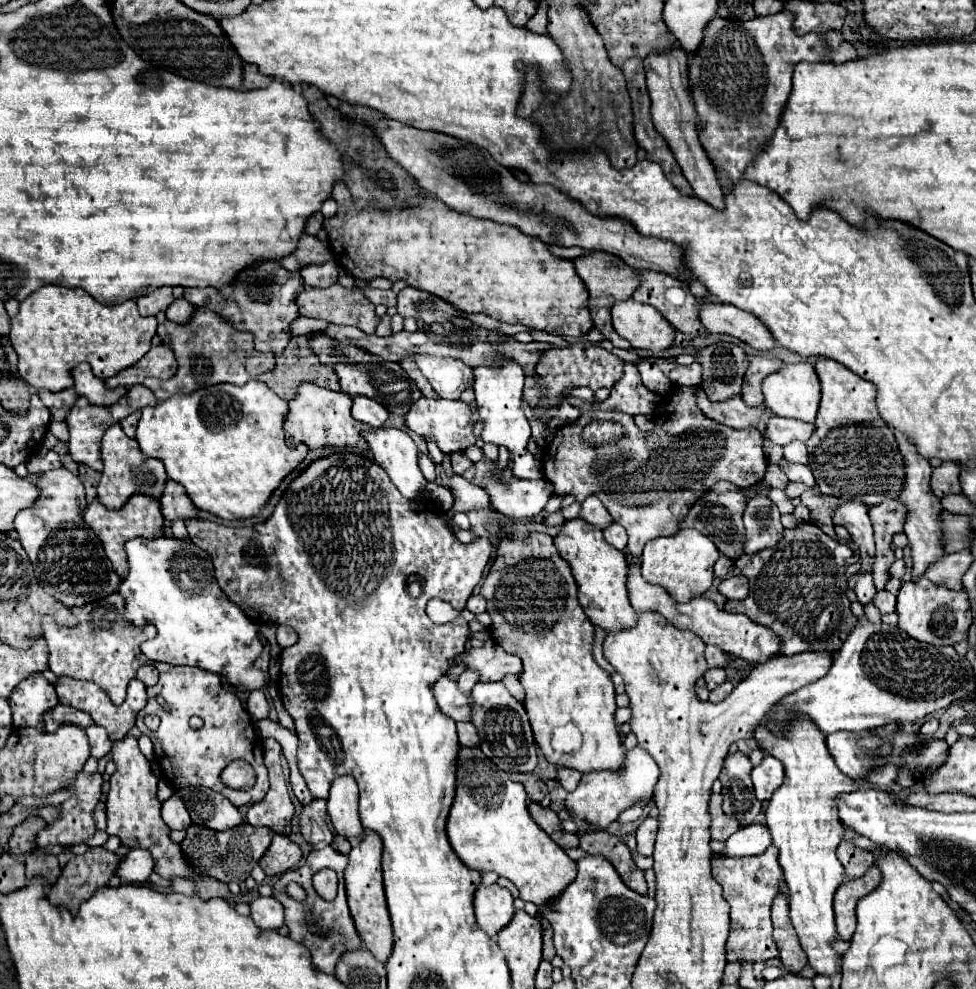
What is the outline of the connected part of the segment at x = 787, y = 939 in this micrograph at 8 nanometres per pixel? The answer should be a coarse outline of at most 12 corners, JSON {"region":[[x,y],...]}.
{"region":[[788,899],[772,903],[774,941],[786,971],[798,973],[806,955],[790,923]]}

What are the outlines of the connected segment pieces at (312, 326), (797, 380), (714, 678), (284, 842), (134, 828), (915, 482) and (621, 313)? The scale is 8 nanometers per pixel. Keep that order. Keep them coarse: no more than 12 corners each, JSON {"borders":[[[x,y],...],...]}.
{"borders":[[[298,317],[292,335],[306,335],[330,327],[328,321]],[[812,363],[784,365],[762,383],[776,417],[814,423],[820,383]],[[710,667],[704,673],[708,689],[726,681],[722,667]],[[274,835],[258,863],[268,877],[294,867],[302,851]],[[134,735],[112,743],[108,835],[160,877],[194,877]],[[894,429],[904,459],[904,533],[914,577],[944,555],[932,465]],[[614,303],[612,325],[634,349],[662,351],[672,325],[650,305]]]}

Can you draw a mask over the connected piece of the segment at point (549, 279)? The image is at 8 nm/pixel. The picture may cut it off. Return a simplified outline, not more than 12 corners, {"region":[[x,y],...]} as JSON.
{"region":[[428,195],[340,209],[332,255],[466,313],[592,329],[570,259]]}

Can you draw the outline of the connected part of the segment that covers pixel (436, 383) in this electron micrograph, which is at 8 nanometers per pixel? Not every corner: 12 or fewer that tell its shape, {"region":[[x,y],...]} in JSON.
{"region":[[412,355],[434,391],[458,399],[472,367],[454,357]]}

